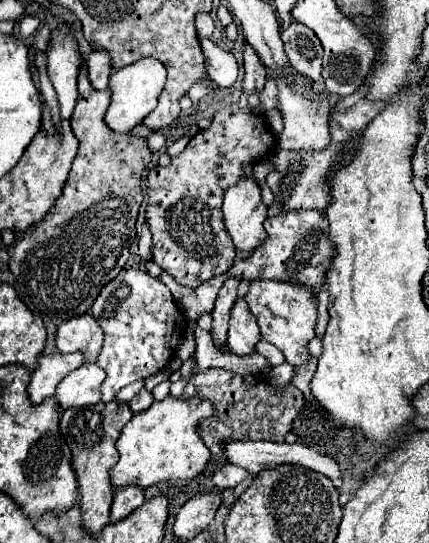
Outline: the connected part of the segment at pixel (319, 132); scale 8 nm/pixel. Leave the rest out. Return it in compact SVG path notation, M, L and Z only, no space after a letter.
M276 78L280 112L284 114L284 132L278 136L278 146L286 150L324 150L332 140L328 104L306 104L286 82L288 78Z

